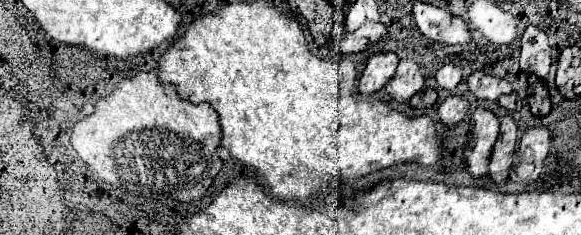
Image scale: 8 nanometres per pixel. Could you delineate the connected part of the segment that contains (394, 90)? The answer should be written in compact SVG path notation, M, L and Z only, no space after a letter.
M410 58L400 60L394 78L384 86L384 90L396 100L408 100L424 88L424 74L418 64L408 64Z

